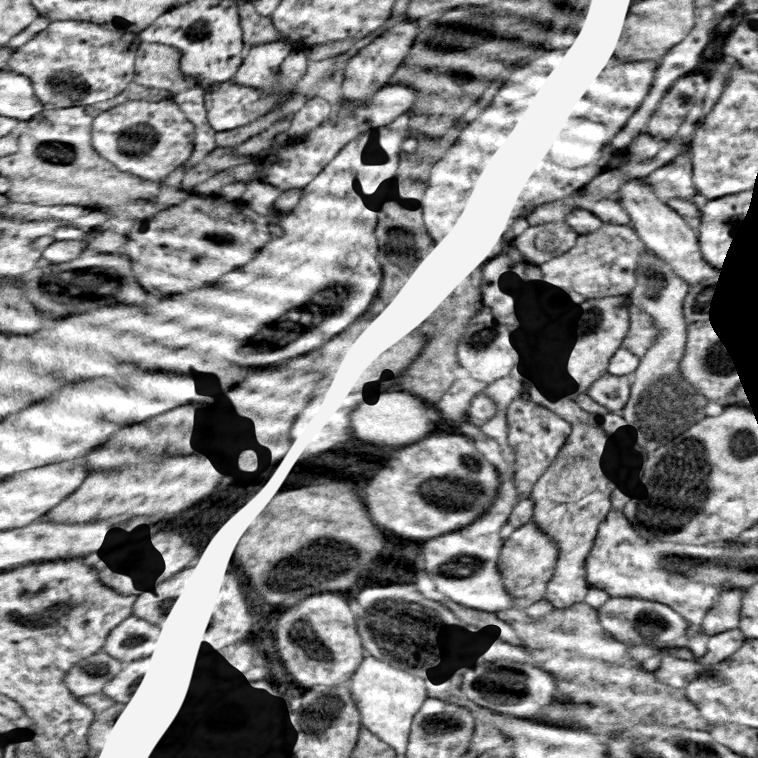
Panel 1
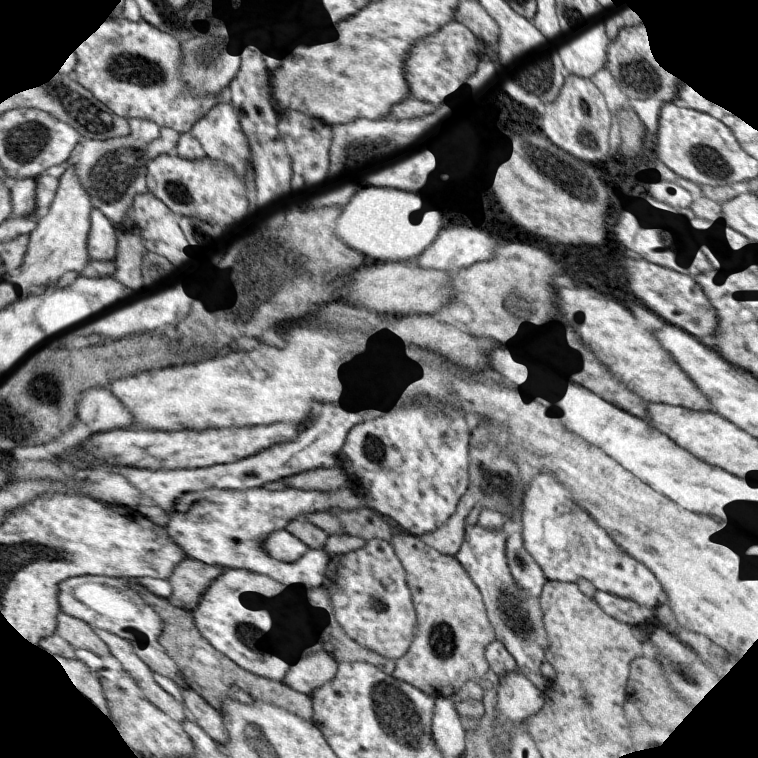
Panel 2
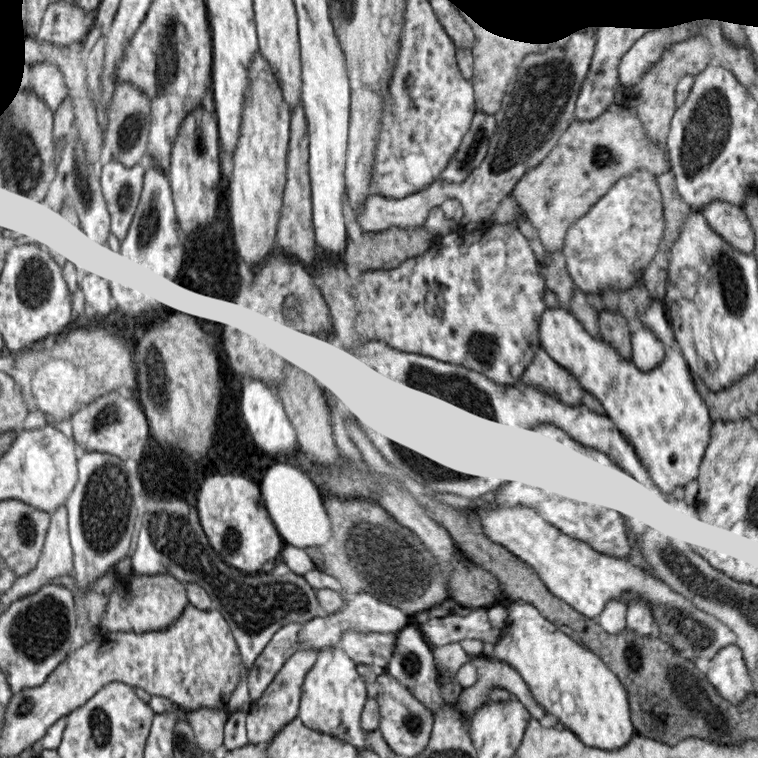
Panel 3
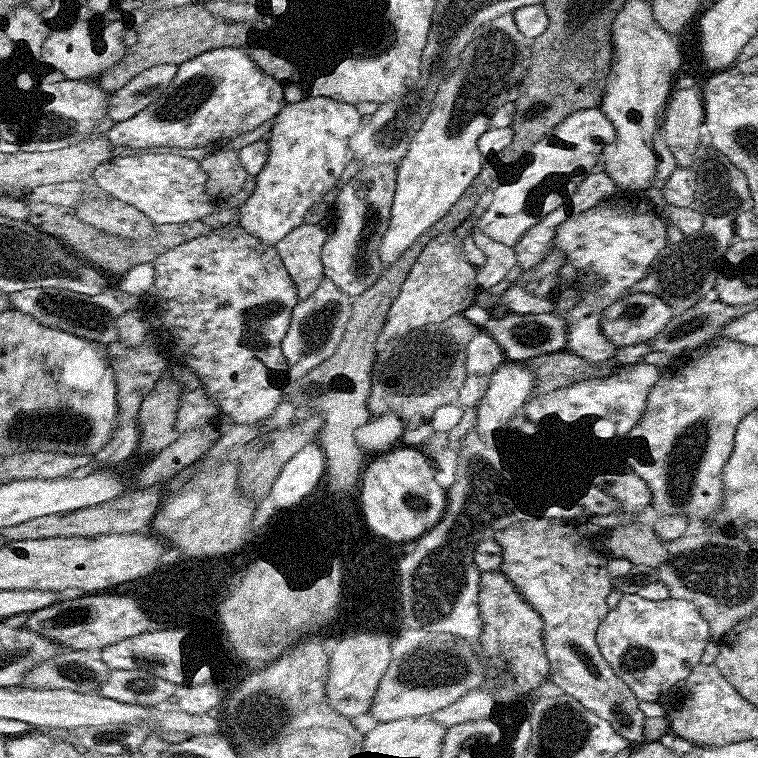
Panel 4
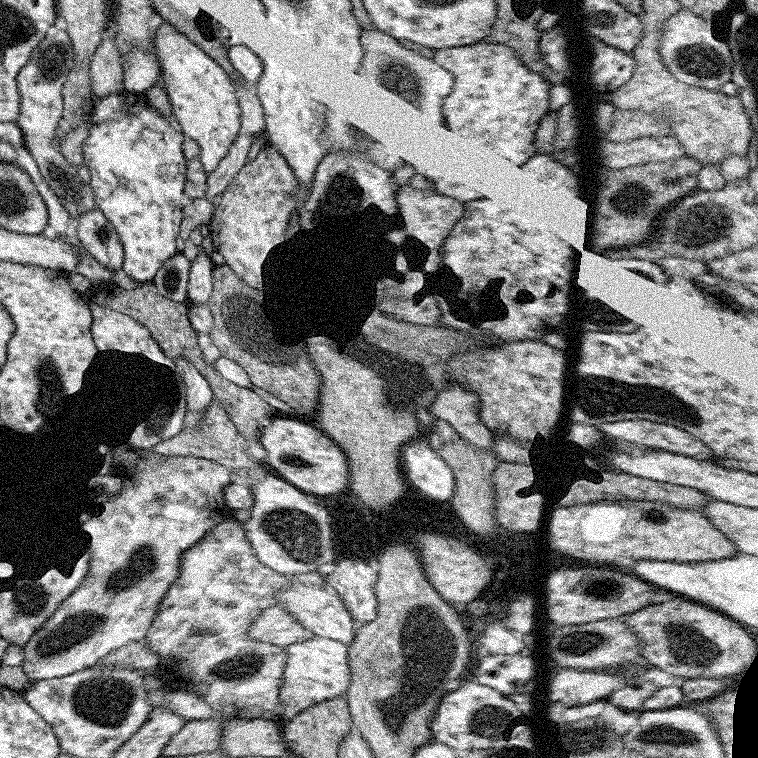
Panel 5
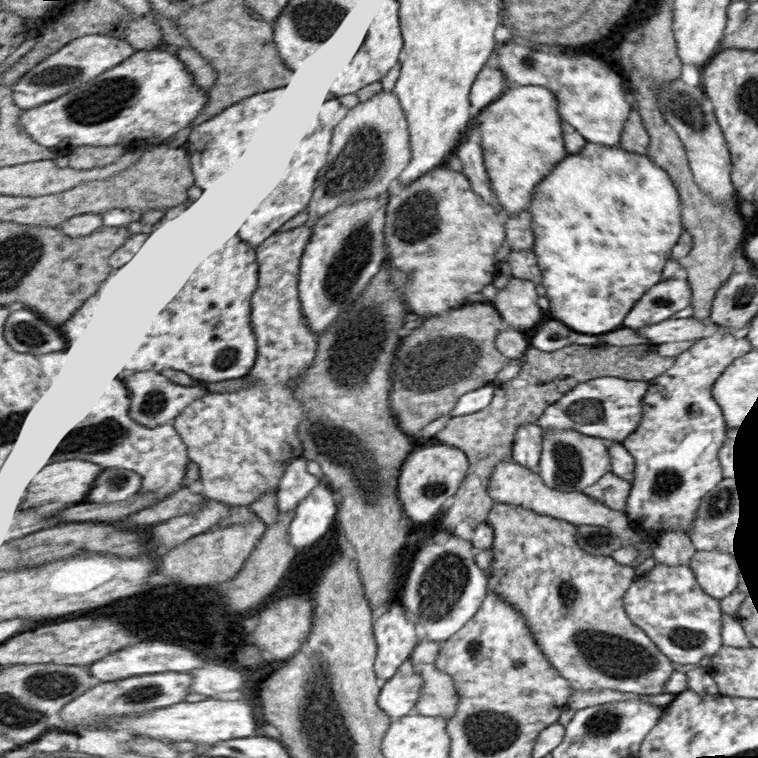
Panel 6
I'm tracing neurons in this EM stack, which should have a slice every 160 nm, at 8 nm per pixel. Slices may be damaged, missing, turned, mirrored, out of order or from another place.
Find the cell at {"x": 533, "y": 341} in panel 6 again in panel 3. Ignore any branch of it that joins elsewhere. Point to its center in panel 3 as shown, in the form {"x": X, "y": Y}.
{"x": 412, "y": 664}

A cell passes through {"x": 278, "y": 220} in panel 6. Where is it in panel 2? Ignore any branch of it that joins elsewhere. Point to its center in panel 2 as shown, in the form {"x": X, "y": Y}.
{"x": 218, "y": 526}

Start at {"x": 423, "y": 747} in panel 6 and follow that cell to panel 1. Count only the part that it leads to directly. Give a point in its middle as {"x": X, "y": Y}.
{"x": 387, "y": 699}

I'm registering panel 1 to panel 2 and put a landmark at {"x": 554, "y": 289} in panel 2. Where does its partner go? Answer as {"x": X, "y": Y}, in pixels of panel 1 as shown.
{"x": 203, "y": 483}

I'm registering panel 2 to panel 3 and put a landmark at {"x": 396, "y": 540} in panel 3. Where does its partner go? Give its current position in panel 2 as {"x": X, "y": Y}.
{"x": 301, "y": 290}

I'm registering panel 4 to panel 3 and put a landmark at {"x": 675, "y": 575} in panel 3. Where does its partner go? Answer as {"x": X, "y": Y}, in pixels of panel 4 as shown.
{"x": 430, "y": 96}

